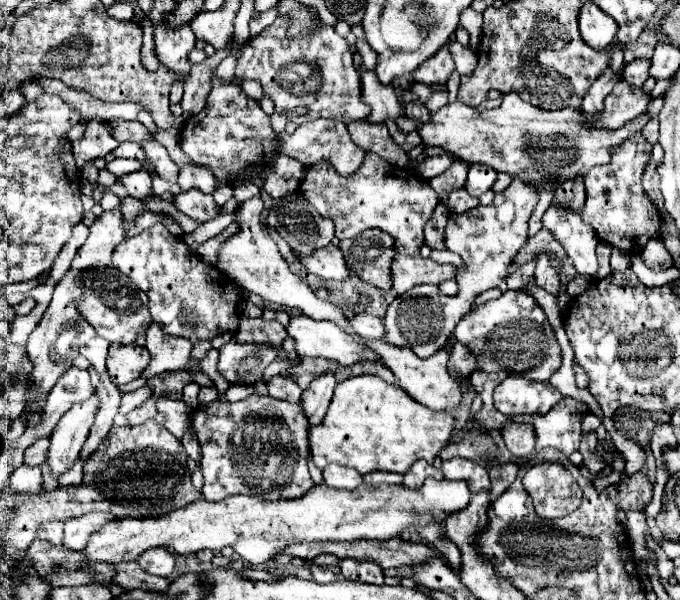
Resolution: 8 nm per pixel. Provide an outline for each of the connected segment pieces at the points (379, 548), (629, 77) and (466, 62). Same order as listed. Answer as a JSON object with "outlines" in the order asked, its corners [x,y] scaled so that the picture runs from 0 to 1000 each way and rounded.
{"outlines":[[[[588,893],[571,900],[571,903],[556,903],[556,900],[526,900],[526,903],[447,903],[447,907],[435,907],[421,913],[424,927],[438,927],[438,930],[465,930],[471,923],[491,923],[497,930],[515,927],[515,930],[547,930],[550,937],[556,937],[565,950],[568,947],[588,947],[588,943],[600,943],[600,940],[621,940],[624,933],[641,930],[647,923],[641,923],[638,917],[632,917],[626,907],[606,907],[591,900]]],[[[935,97],[929,103],[924,103],[918,110],[915,130],[929,143],[929,147],[941,147],[950,133],[953,133],[953,113],[956,113],[956,100],[947,97]]],[[[674,67],[662,70],[662,90],[671,103],[671,117],[679,127],[691,127],[700,113],[700,87],[688,77],[679,77]]]]}

